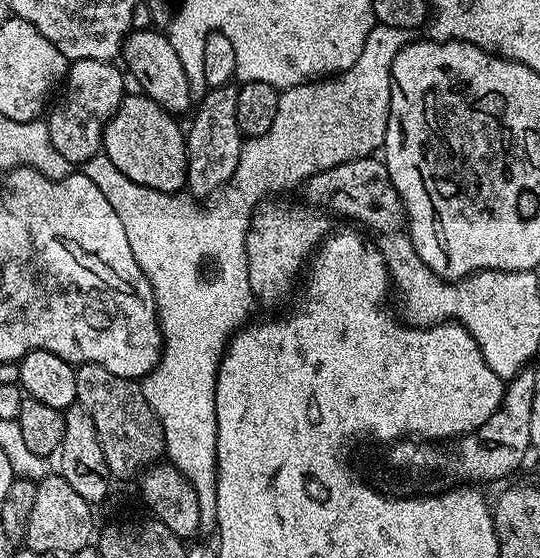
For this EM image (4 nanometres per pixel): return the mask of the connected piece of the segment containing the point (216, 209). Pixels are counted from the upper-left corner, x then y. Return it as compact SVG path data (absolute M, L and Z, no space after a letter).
M376 23L374 27L372 27L369 38L365 38L365 46L361 50L361 55L357 57L357 62L353 62L353 66L349 66L349 70L340 72L330 78L319 78L314 82L298 84L292 88L282 89L279 94L279 101L277 102L277 118L273 118L273 126L269 126L269 130L265 130L265 134L250 137L250 139L243 144L240 150L240 161L237 162L236 172L232 174L231 180L224 185L218 195L210 202L202 204L198 199L192 198L187 194L158 192L149 186L141 186L137 182L133 182L133 178L125 178L125 174L121 174L121 170L117 170L117 166L113 166L113 162L109 162L109 158L102 154L94 156L94 158L88 160L85 165L85 175L91 179L93 186L97 186L97 190L101 190L101 194L105 194L105 199L109 202L109 206L113 206L113 210L117 210L117 218L121 218L121 226L125 226L125 234L129 237L129 250L133 250L133 258L137 258L137 266L141 266L145 278L149 278L151 289L155 295L155 312L159 315L159 329L163 331L163 353L159 355L159 361L155 369L153 369L148 376L142 377L141 387L145 394L145 402L149 402L153 414L157 414L157 418L159 419L159 425L163 431L163 447L165 449L166 459L177 470L181 470L181 474L189 482L189 486L193 486L193 490L197 494L197 502L201 510L201 518L199 519L200 529L214 529L215 515L217 514L217 414L215 413L215 379L219 373L219 363L223 361L223 353L227 351L227 346L231 343L232 336L252 319L251 307L256 307L257 304L255 295L251 293L251 287L249 286L249 270L247 269L247 232L251 228L251 216L255 213L255 209L270 197L267 196L270 192L279 192L282 188L289 187L290 184L295 184L295 186L302 185L303 181L308 180L310 176L317 174L321 170L329 170L333 166L341 166L350 160L365 158L366 156L378 153L380 149L382 149L383 143L385 142L385 130L389 122L393 60L397 58L397 54L404 46L411 43L412 39L412 33L406 32L403 28Z

